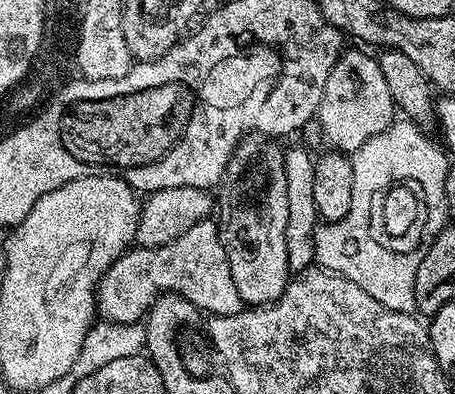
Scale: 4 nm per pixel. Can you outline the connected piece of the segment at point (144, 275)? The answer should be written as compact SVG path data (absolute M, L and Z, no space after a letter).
M212 218L201 219L187 233L175 237L162 247L139 247L120 255L107 269L107 273L97 285L97 309L102 320L114 325L121 323L133 323L142 318L148 312L149 307L158 295L172 293L182 295L191 305L195 305L198 311L214 315L234 315L243 310L243 304L239 297L239 291L235 289L235 281L231 281L231 265L227 261L227 253L223 241L219 241L217 224Z

